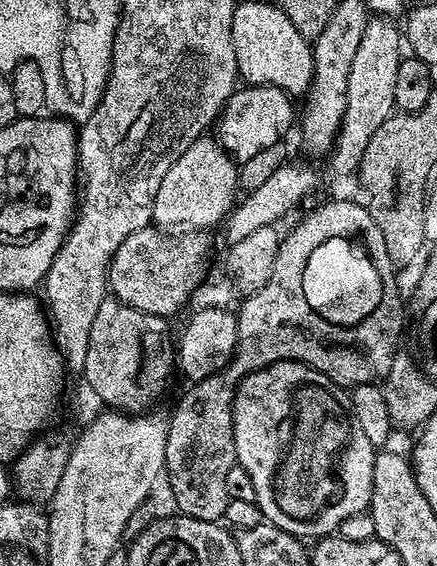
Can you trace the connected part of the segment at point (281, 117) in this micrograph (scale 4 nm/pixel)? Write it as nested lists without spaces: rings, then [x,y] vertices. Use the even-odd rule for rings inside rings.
[[[239,86],[232,92],[221,115],[216,120],[218,146],[231,159],[244,164],[248,161],[248,157],[256,157],[260,149],[268,149],[272,145],[282,143],[290,122],[293,119],[295,122],[296,119],[296,109],[294,111],[290,103],[292,103],[291,96],[278,87]]]

